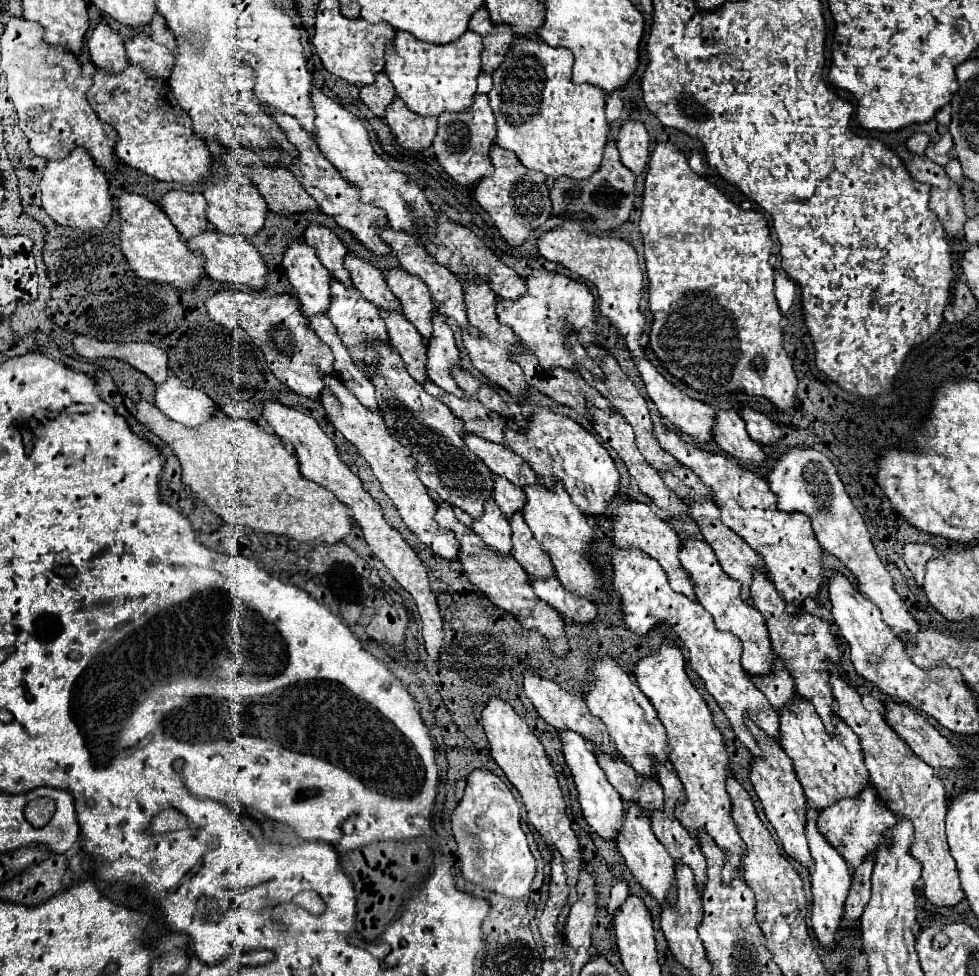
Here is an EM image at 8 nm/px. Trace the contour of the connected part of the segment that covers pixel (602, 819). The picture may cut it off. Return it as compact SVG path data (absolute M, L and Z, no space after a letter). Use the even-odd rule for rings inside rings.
M563 731L559 733L561 741L563 741L563 753L565 753L565 761L567 767L573 775L577 793L579 793L579 805L581 805L581 813L587 821L587 825L605 841L615 841L621 825L623 825L623 801L621 795L617 795L617 791L613 789L613 785L607 781L605 773L601 771L601 767L597 765L595 753L591 749L587 749L587 743L581 739L581 735L573 733L573 731Z

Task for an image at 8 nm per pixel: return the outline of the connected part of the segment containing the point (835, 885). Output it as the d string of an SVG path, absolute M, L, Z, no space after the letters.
M809 809L807 811L807 839L809 839L809 849L811 855L815 859L815 865L811 869L811 891L813 891L813 909L811 909L811 925L813 925L813 933L817 937L817 941L821 943L821 947L831 949L835 943L835 935L837 929L841 925L841 917L843 917L843 907L845 907L845 899L849 895L849 883L851 883L851 871L845 865L845 859L829 845L829 841L819 833L817 829L817 817L819 811L817 809Z

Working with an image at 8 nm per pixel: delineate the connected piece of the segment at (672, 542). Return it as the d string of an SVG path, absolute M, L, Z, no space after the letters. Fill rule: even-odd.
M635 501L619 503L619 511L613 517L613 531L611 533L613 533L613 543L619 549L639 549L645 555L649 555L651 559L659 561L661 567L667 573L671 589L677 591L677 593L683 593L685 597L689 597L693 601L697 601L695 599L695 591L693 591L693 581L691 581L689 573L681 567L679 557L677 557L677 553L681 549L681 539L677 537L677 533L663 519L659 519L651 511L651 507L647 503L635 503Z

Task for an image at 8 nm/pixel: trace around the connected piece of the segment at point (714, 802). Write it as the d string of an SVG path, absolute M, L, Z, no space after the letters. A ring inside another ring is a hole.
M669 641L661 645L661 649L653 651L651 655L643 657L635 667L635 677L639 689L645 693L645 697L651 701L651 705L657 709L657 715L667 731L669 745L671 745L671 765L677 771L687 801L677 807L675 815L679 821L687 827L689 833L693 833L693 839L699 839L697 833L705 831L711 835L711 839L721 845L721 851L725 853L725 865L721 871L721 879L725 885L731 883L741 873L743 867L743 855L745 855L745 843L737 833L737 827L731 819L731 799L725 789L727 777L733 773L729 767L729 755L725 749L725 739L719 733L719 729L713 723L713 715L703 701L703 697L697 693L697 689L691 685L687 673L685 673L685 659L677 647L673 647Z

